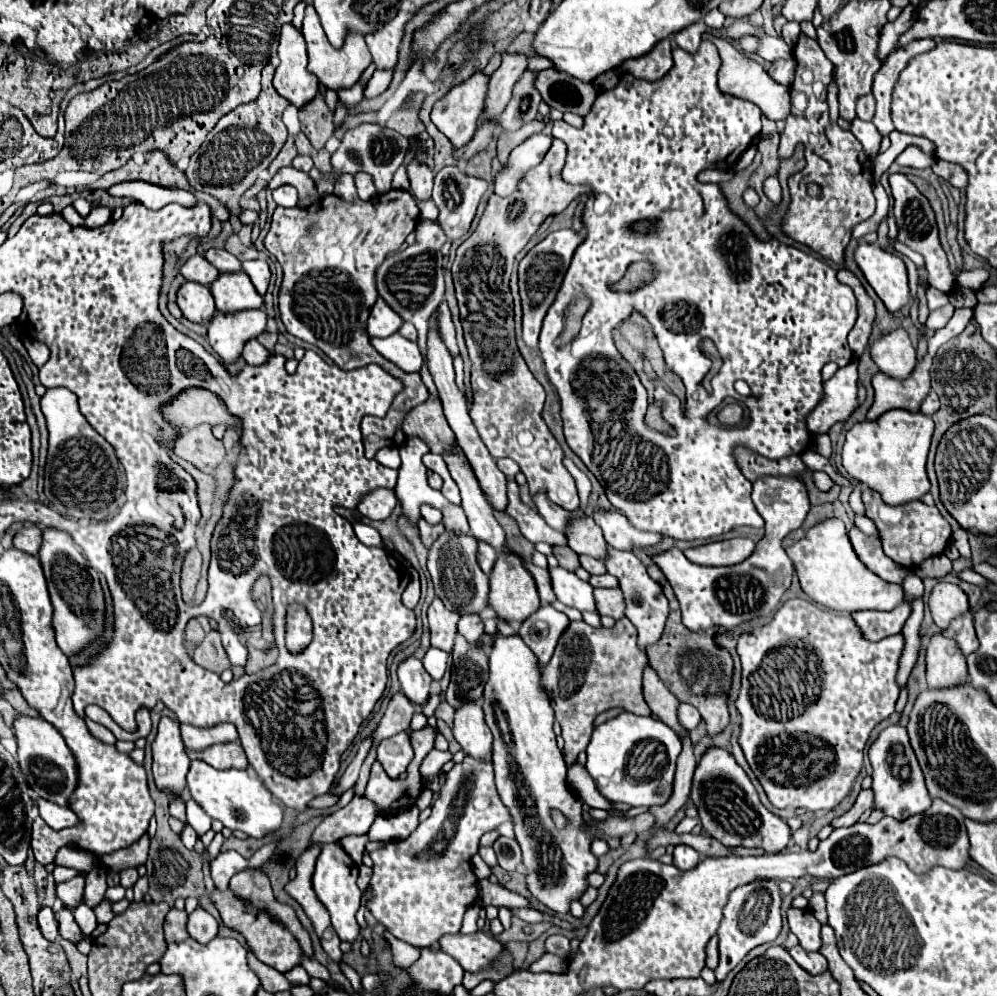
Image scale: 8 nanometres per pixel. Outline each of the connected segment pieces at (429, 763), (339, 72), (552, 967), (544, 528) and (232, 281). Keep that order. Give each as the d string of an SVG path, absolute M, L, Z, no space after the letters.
M432 750L432 752L424 758L424 762L422 762L422 768L420 768L422 776L434 776L434 774L438 774L438 772L440 772L440 768L442 768L450 758L452 758L452 754L450 754L450 752Z
M314 6L306 8L306 16L304 16L304 24L302 24L302 34L304 34L306 44L308 44L308 70L312 74L316 74L318 80L326 88L330 88L330 90L342 90L342 88L354 86L358 82L360 74L364 72L364 68L372 62L368 46L366 46L362 34L350 34L340 50L332 48L330 42L326 40L326 34L322 34L322 26L318 22L318 14L316 14Z
M544 954L534 964L528 966L530 972L562 972L564 968L566 968L566 958L554 954Z
M510 482L510 484L508 484L506 514L510 514L510 516L518 522L522 534L524 534L530 542L534 542L534 544L538 544L538 542L546 542L546 544L550 544L550 546L566 546L566 544L568 544L564 534L552 530L538 512L530 510L526 504L522 504L522 500L520 500L520 490L518 490L518 484L516 484L516 482Z
M244 272L236 274L220 274L218 280L212 282L210 292L216 300L216 308L222 314L234 314L242 310L260 308L264 304L262 296L254 290L254 284Z

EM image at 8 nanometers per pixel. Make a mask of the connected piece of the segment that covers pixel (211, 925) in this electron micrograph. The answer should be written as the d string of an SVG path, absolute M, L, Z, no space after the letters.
M196 908L192 914L190 914L190 920L188 920L188 934L198 940L200 944L206 944L210 942L216 934L218 934L218 920L208 914L204 908Z

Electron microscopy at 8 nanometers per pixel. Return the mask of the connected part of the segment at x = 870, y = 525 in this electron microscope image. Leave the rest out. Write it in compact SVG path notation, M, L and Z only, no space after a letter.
M856 516L856 518L854 518L854 524L856 524L864 534L868 534L868 536L878 536L878 528L874 526L874 522L870 522L870 518L866 518L866 516Z

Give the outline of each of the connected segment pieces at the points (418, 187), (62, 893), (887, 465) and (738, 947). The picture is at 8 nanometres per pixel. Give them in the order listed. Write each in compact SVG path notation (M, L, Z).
M412 160L406 168L408 168L408 176L410 176L410 192L414 194L414 198L416 200L428 200L432 194L434 172L418 160Z
M76 876L76 878L68 880L68 882L56 884L58 898L68 908L76 908L82 902L82 890L84 890L84 878L82 876Z
M900 408L888 410L880 418L856 422L848 430L842 448L842 464L852 478L880 492L882 500L890 506L902 506L906 502L920 500L930 490L926 456L930 450L932 432L934 422L930 416Z
M758 880L734 888L724 906L724 918L718 928L720 938L720 964L716 978L724 980L726 974L756 946L774 942L782 932L782 892L778 880Z

